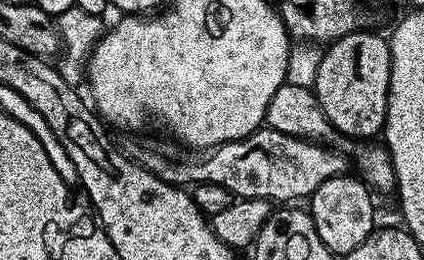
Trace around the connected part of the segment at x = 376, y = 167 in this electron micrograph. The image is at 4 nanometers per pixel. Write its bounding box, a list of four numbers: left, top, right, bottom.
[265,82,395,194]

